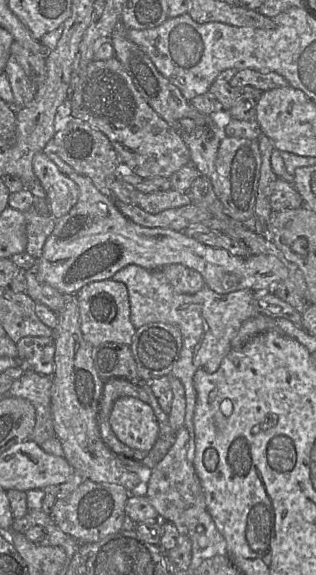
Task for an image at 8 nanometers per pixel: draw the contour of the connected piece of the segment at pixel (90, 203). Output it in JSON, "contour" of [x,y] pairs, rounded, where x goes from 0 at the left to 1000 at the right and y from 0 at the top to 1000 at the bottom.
{"contour":[[[152,264],[149,271],[250,327],[244,353],[215,372],[177,381],[174,397],[139,424],[136,442],[114,454],[111,470],[123,489],[155,494],[190,510],[244,511],[269,496],[351,485],[415,459],[472,471],[513,470],[538,459],[579,459],[627,471],[652,496],[693,511],[766,503],[851,506],[911,482],[905,461],[864,443],[744,445],[706,431],[642,424],[579,402],[468,397],[424,388],[377,367],[354,346],[297,323],[288,311],[247,303],[174,264]]]}

